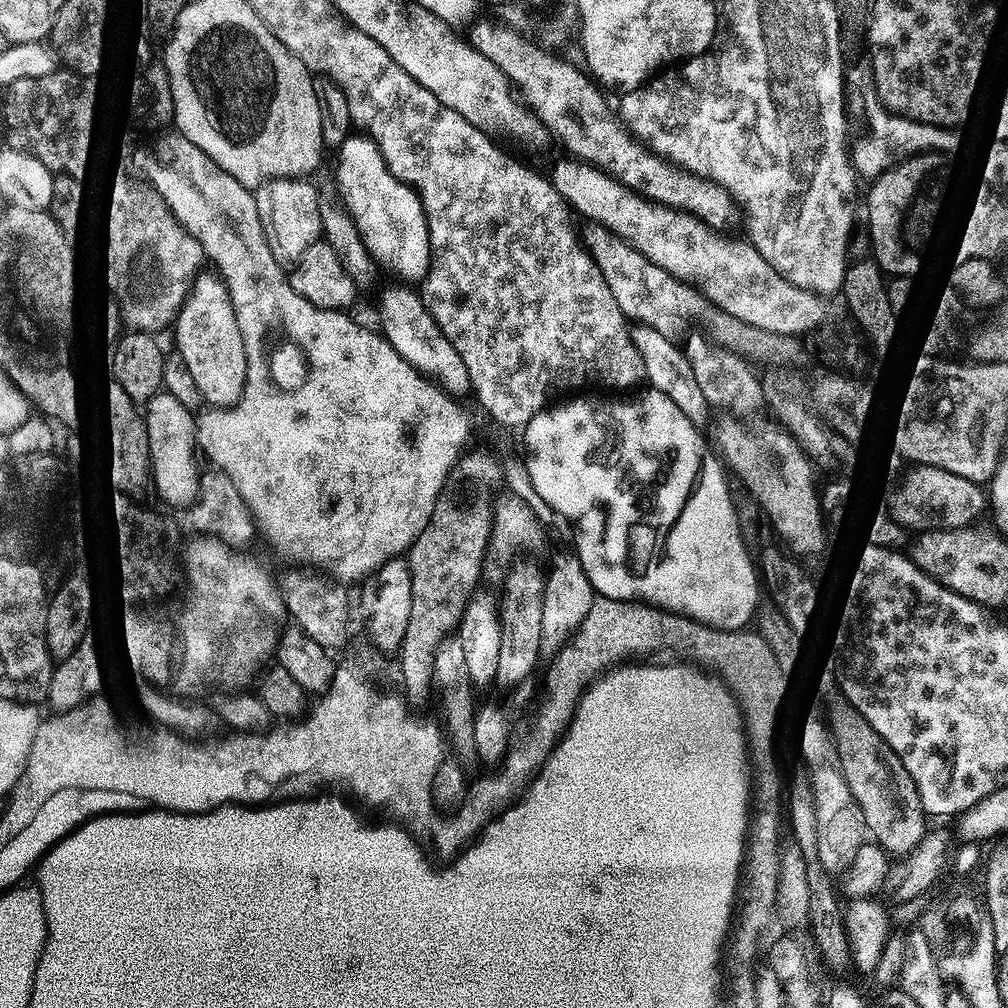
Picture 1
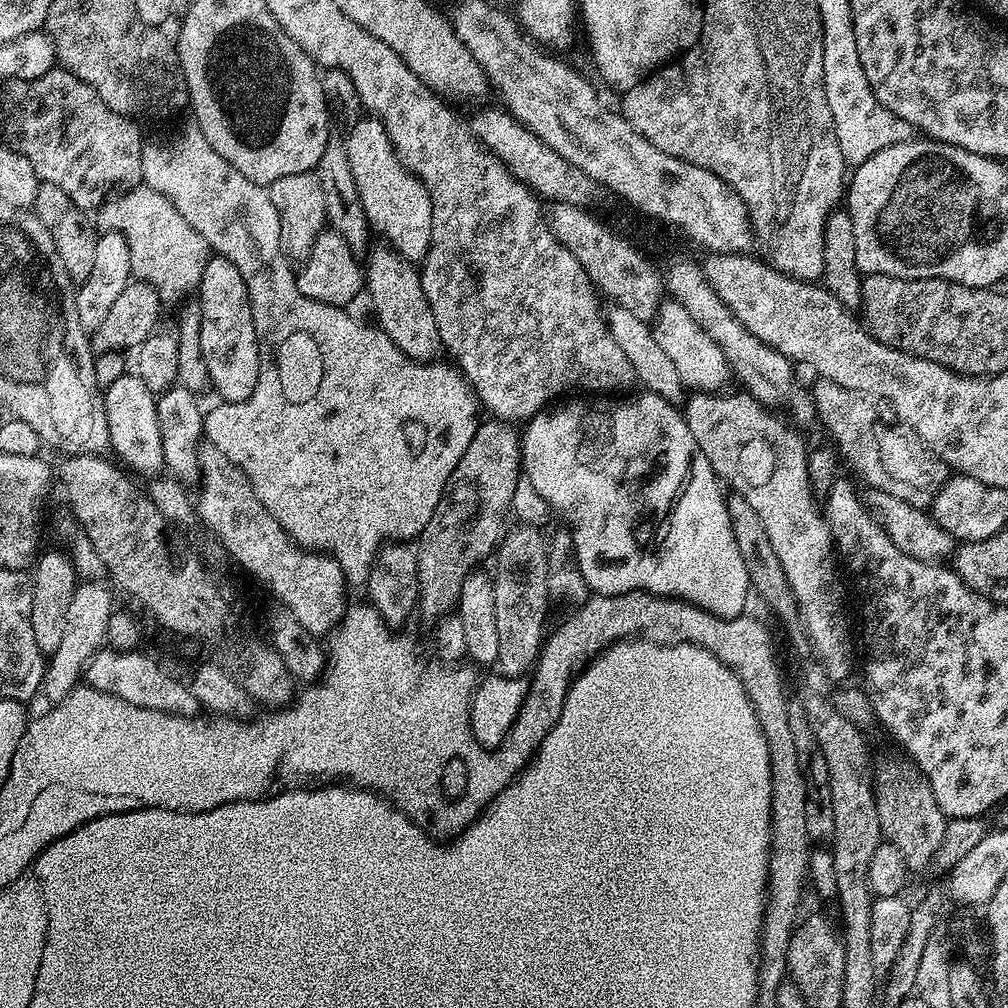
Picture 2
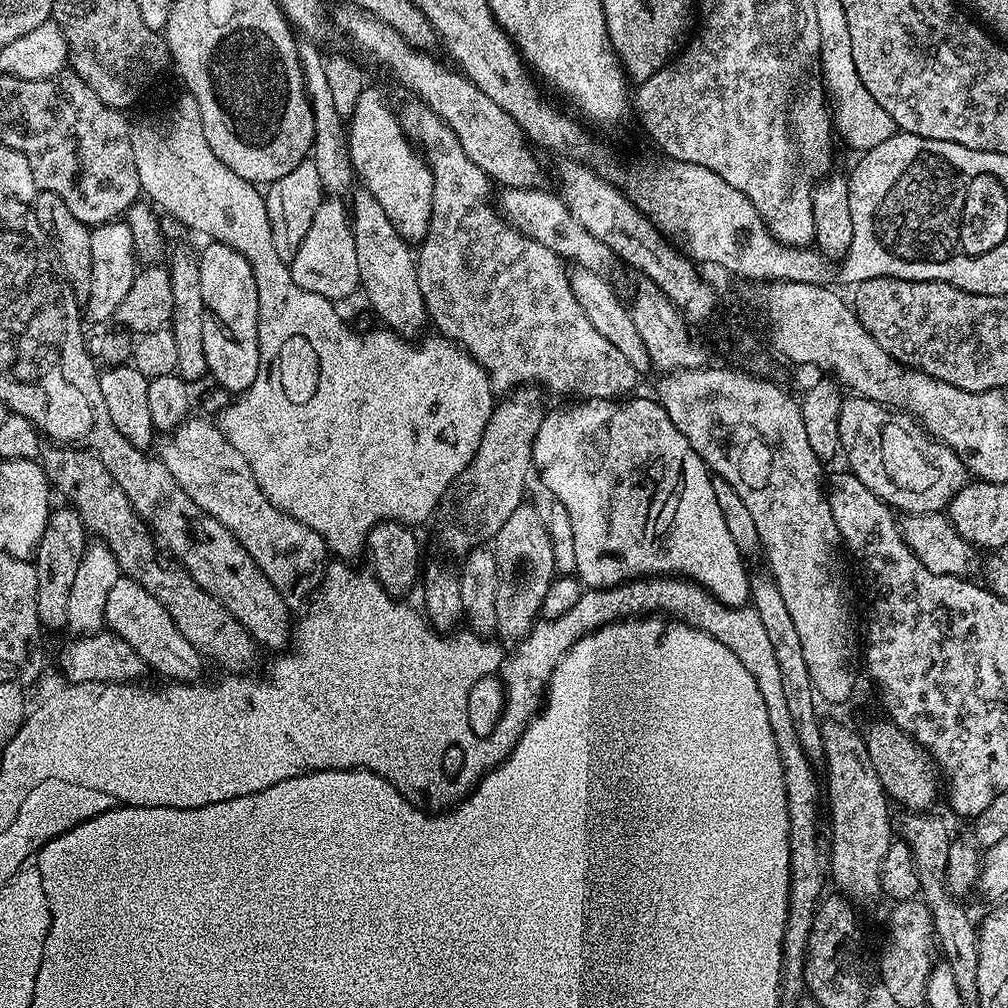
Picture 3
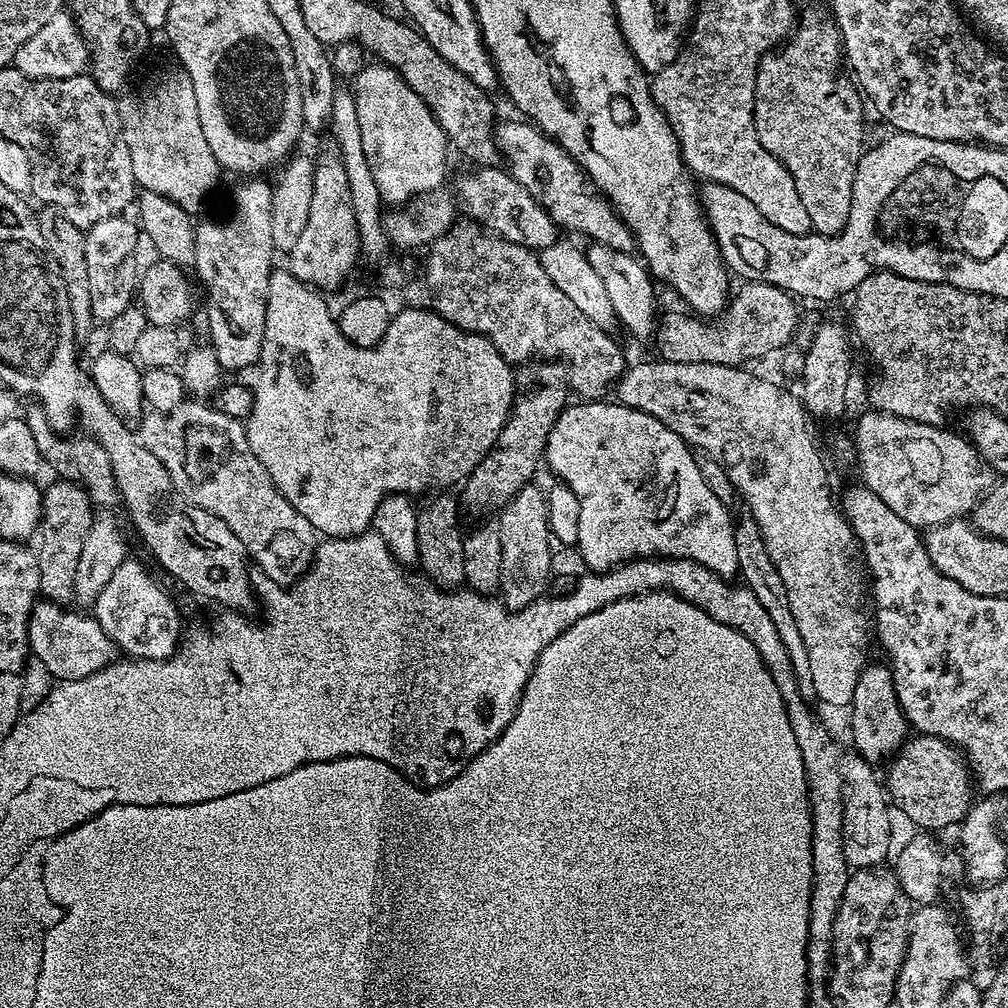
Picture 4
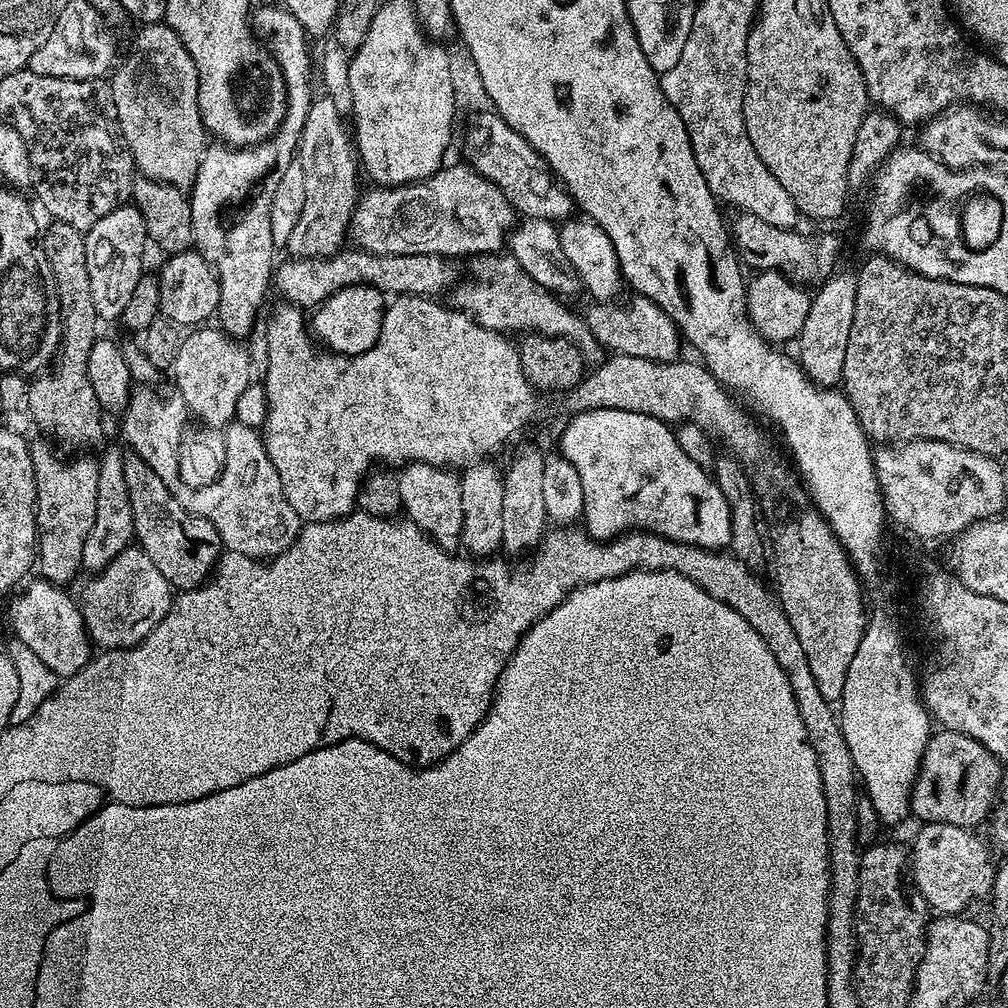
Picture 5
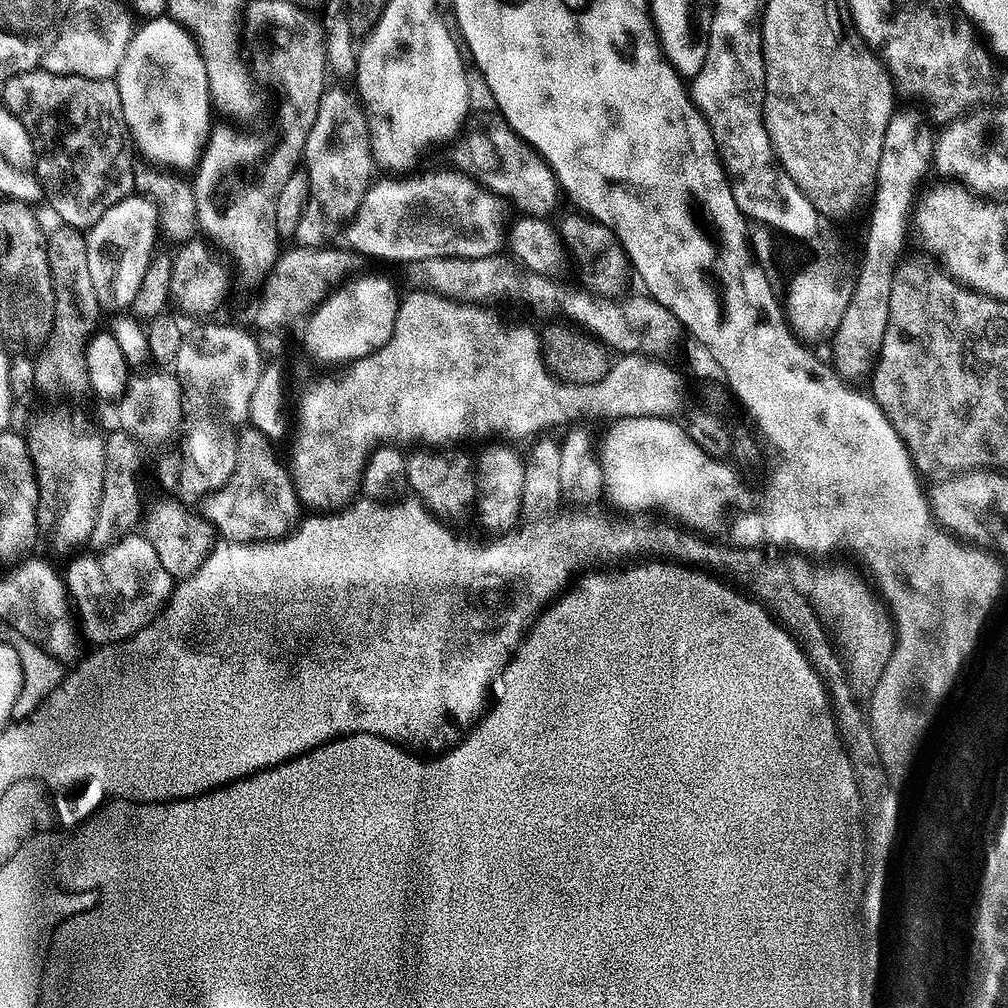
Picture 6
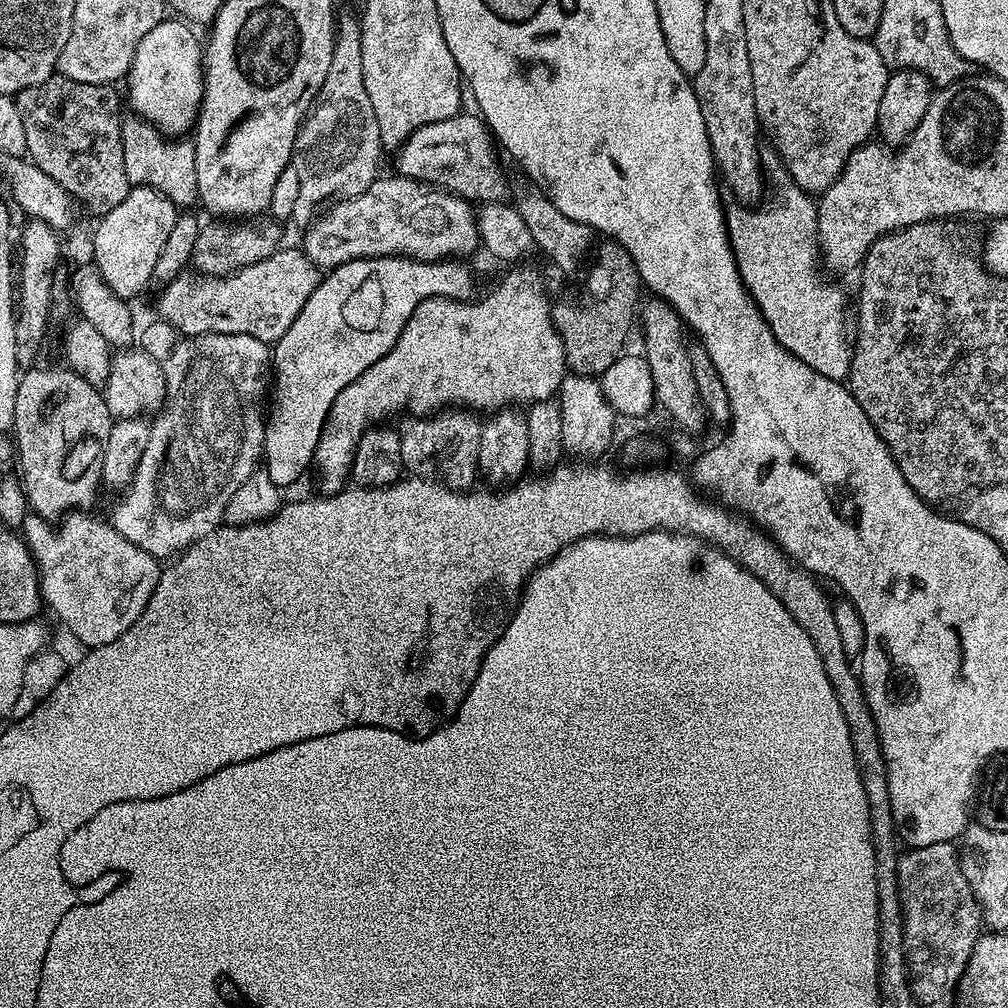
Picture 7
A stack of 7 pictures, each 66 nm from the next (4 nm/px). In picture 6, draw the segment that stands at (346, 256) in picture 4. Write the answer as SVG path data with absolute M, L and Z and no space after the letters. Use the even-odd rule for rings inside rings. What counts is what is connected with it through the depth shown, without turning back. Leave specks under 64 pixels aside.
M332 88L321 98L318 114L303 141L300 165L302 174L306 174L306 202L288 239L288 250L337 249L340 234L351 225L354 211L373 183L364 141L364 116L349 89Z

